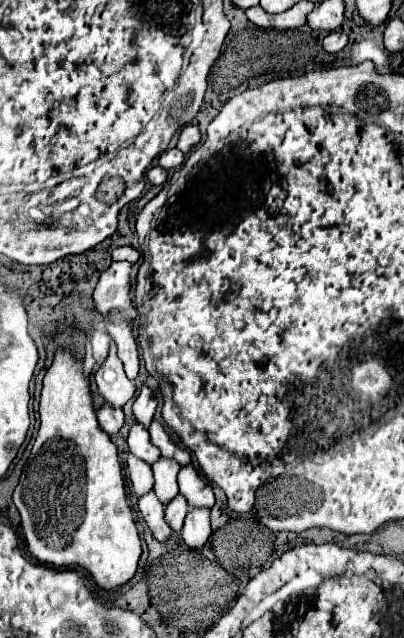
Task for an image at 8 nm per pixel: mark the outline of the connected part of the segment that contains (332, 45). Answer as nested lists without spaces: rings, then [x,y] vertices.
[[[333,31],[333,33],[329,33],[329,35],[323,39],[323,49],[325,49],[325,53],[337,53],[337,51],[341,51],[345,45],[347,45],[347,35],[343,35],[343,33],[339,33],[339,31]]]

